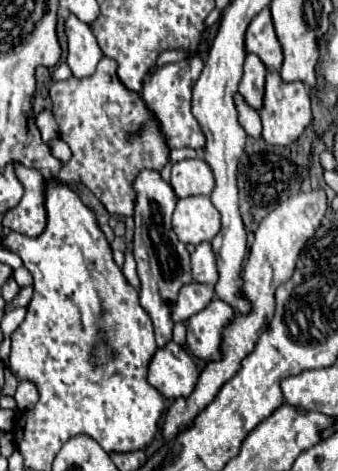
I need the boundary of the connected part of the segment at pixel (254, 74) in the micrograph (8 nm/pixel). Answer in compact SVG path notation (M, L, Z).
M246 54L244 58L244 74L238 86L238 92L244 96L244 100L254 108L262 108L262 94L264 94L264 76L266 66L256 54Z

